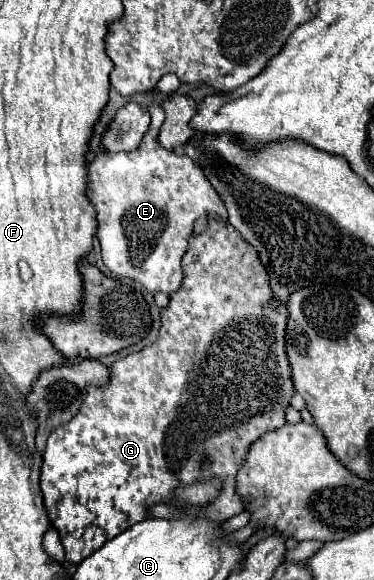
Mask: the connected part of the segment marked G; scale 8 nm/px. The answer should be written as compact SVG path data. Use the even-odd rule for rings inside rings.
M208 217L206 231L190 235L190 245L188 245L184 259L182 259L182 271L184 271L182 289L178 289L178 293L170 295L170 303L166 305L166 309L162 313L162 329L160 329L158 339L150 347L146 347L138 353L132 353L132 355L116 361L114 365L110 365L112 381L106 387L90 387L78 415L74 419L70 419L66 425L60 425L58 429L54 429L48 437L48 443L46 443L46 449L42 455L40 489L44 495L44 505L48 509L50 523L58 529L60 541L66 549L66 559L70 563L84 561L94 551L98 551L100 545L114 539L116 535L120 535L122 531L126 531L134 523L146 519L148 517L146 509L150 505L168 503L172 499L172 491L176 487L184 487L184 485L190 485L196 481L220 479L224 483L222 495L206 507L206 513L204 513L206 517L212 517L216 521L228 521L230 517L242 513L246 509L246 499L238 497L238 493L236 493L236 473L242 469L250 445L256 439L260 439L264 433L274 431L286 423L286 409L290 407L290 399L296 393L296 389L292 385L292 377L290 377L290 363L286 357L288 307L284 303L272 305L274 293L270 289L268 273L258 257L258 251L252 245L246 245L246 241L242 241L242 235L230 223L218 221L218 217Z

